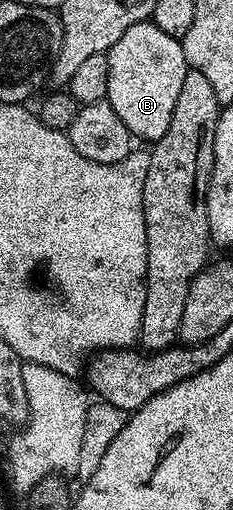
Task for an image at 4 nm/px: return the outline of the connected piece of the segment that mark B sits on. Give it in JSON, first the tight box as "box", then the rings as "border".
{"box":[106,19,189,141],"border":[[[146,19],[130,26],[106,55],[110,62],[106,99],[114,106],[114,114],[122,118],[126,130],[130,130],[137,141],[160,140],[170,127],[170,114],[174,114],[178,93],[182,91],[182,82],[189,70],[183,43],[166,34],[166,30],[158,30],[151,19]]]}

